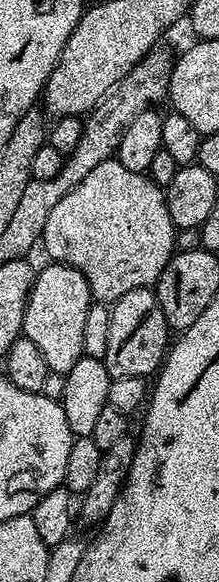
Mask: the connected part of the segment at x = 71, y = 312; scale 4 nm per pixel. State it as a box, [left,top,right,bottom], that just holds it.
[22,262,92,374]

